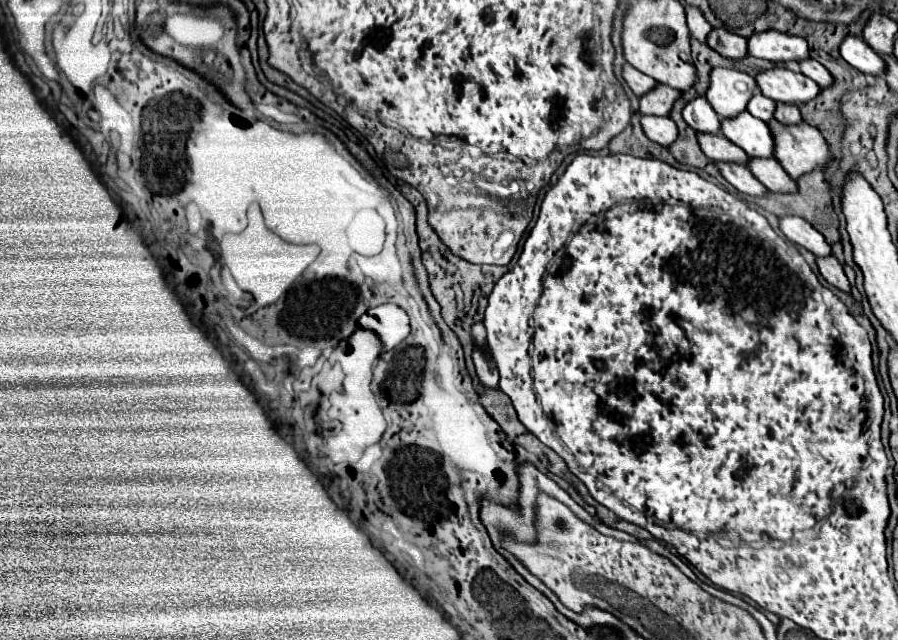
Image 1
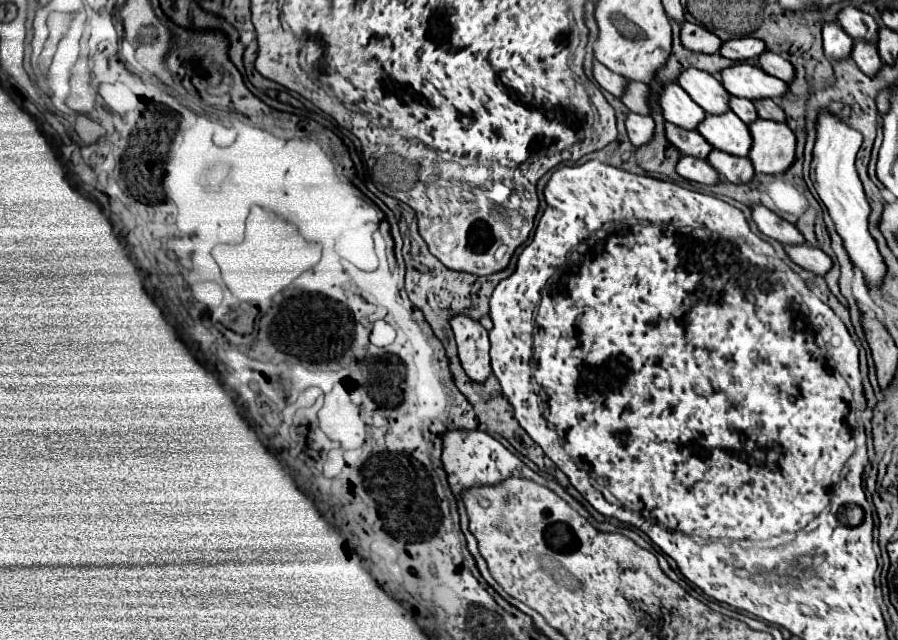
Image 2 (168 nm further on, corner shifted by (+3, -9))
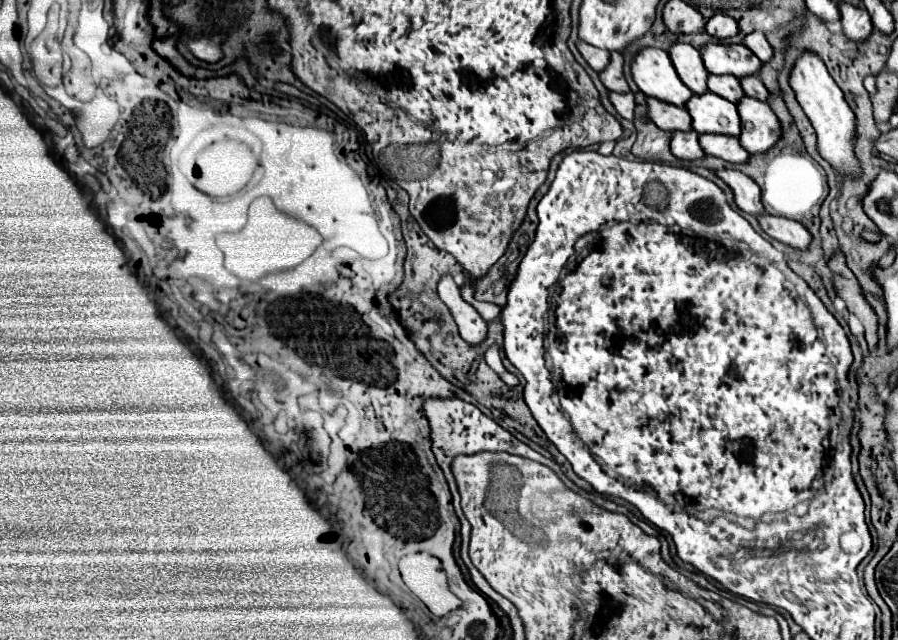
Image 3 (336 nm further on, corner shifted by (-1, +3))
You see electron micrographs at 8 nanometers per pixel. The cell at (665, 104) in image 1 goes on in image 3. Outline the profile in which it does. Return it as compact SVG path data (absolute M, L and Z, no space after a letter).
M611 53L611 63L607 65L607 69L603 73L599 73L603 85L609 91L619 91L619 93L631 91L627 85L627 79L623 75L623 63L625 63L625 59L621 53Z

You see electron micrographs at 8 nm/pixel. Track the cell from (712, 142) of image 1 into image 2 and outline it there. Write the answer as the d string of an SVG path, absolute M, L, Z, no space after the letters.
M665 123L665 137L671 145L675 145L685 155L707 159L707 155L711 151L711 145L697 131L685 131L677 125Z

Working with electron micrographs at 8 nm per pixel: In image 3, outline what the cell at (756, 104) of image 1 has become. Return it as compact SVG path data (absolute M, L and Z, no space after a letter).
M709 75L709 89L733 103L739 103L745 97L741 81L731 75Z

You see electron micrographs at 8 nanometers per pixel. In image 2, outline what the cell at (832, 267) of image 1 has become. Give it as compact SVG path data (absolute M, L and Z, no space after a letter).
M801 243L801 245L783 245L783 249L793 263L797 263L799 267L807 271L813 271L815 275L825 275L831 269L829 255L825 255L817 247Z

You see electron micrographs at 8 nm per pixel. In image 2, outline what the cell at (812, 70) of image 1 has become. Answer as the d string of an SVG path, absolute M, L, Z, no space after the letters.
M771 51L761 53L761 57L757 59L757 63L759 63L759 67L761 67L765 73L769 73L769 75L773 75L773 77L785 81L785 83L793 81L793 77L795 77L793 65L791 65L789 61L785 61L783 57L771 53Z

